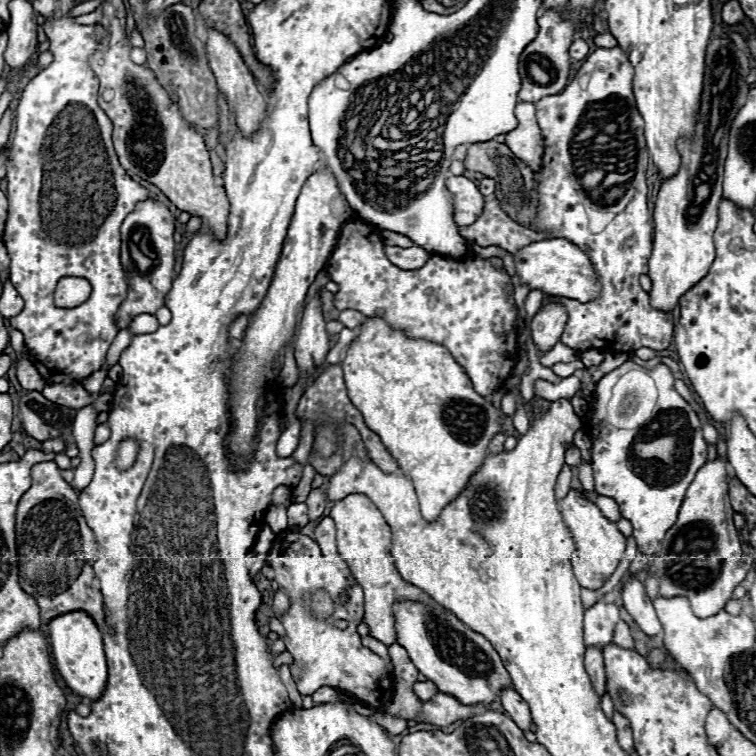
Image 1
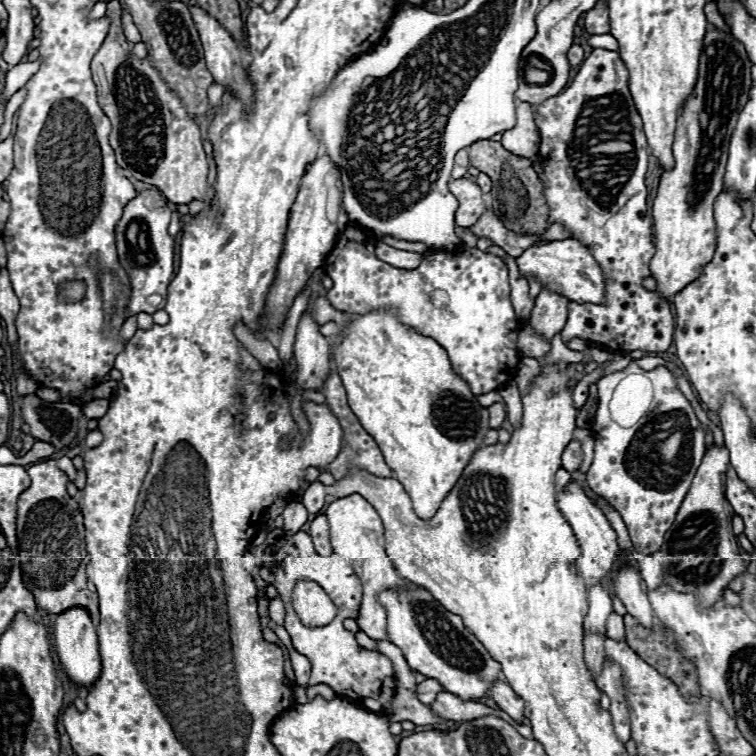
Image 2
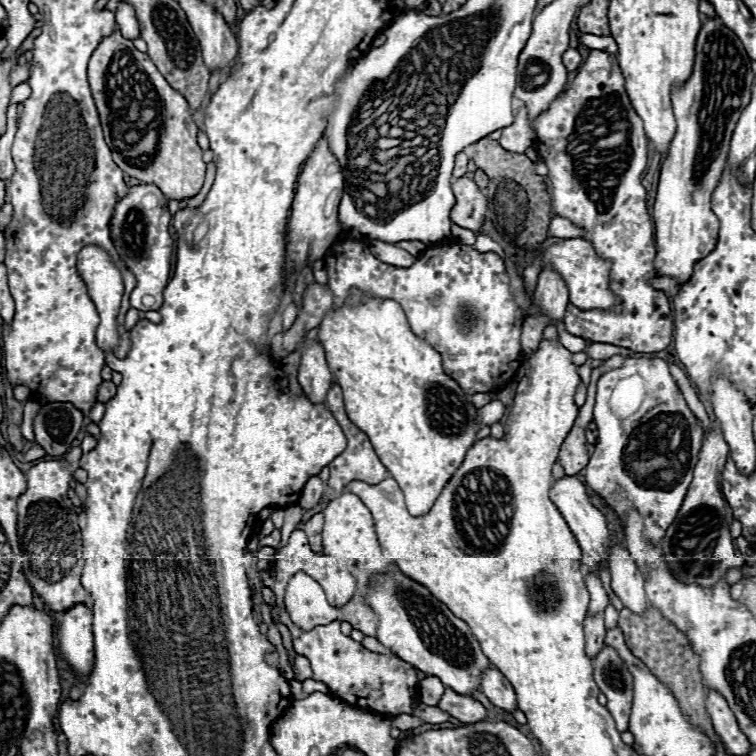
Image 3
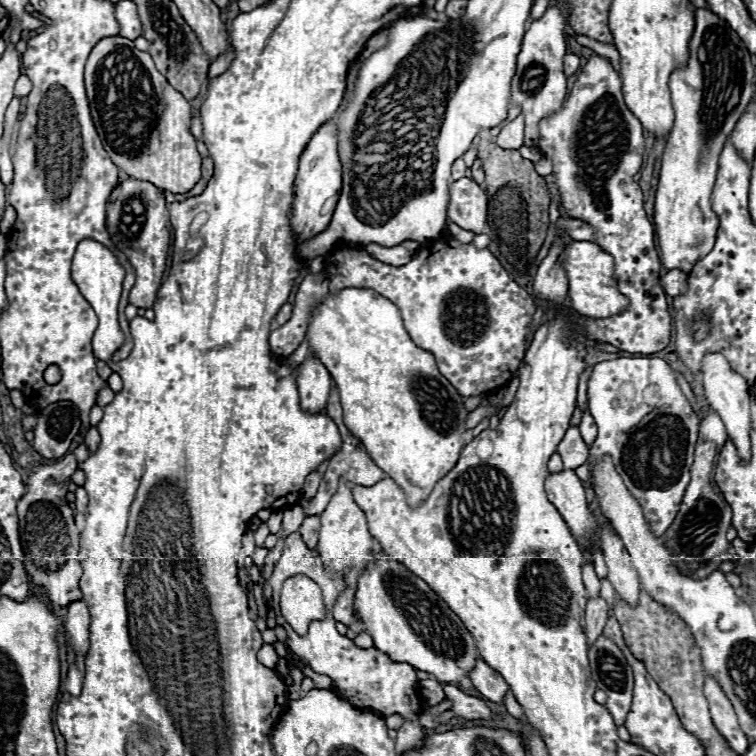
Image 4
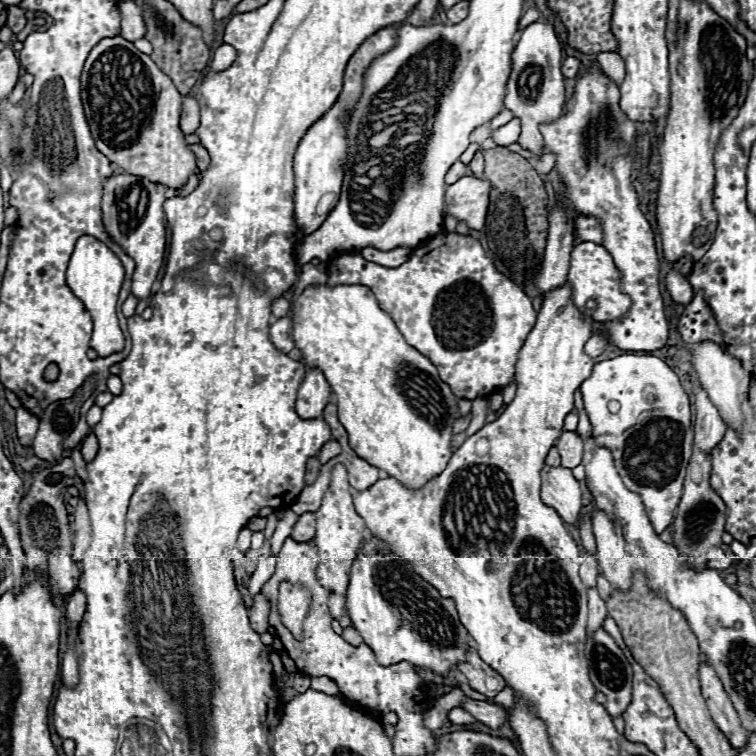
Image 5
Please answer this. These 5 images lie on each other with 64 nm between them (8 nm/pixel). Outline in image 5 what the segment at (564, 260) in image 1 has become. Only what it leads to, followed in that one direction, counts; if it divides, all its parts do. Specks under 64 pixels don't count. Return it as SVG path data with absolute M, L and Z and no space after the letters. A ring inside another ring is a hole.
M580 242L572 250L570 258L570 272L568 282L572 286L572 298L576 306L584 306L586 300L594 298L598 302L598 308L592 310L592 318L596 322L612 322L622 318L630 310L630 296L620 290L620 270L612 262L612 256L606 252L604 246L594 242Z

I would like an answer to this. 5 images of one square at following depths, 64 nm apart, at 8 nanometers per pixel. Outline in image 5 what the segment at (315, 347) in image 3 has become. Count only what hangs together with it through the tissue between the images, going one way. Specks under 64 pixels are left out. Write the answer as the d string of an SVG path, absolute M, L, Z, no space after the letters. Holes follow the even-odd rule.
M308 370L298 388L296 412L304 420L320 418L330 400L330 386L320 370Z

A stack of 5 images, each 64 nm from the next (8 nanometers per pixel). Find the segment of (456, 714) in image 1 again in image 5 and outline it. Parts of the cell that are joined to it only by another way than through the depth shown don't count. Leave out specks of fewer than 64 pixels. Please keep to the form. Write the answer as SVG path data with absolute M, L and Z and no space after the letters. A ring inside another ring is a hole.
M468 698L464 704L462 704L464 710L468 710L476 720L480 720L482 724L490 726L492 730L500 728L504 724L504 716L506 716L506 710L500 706L500 704L490 704L490 702L480 702L480 700L472 700Z

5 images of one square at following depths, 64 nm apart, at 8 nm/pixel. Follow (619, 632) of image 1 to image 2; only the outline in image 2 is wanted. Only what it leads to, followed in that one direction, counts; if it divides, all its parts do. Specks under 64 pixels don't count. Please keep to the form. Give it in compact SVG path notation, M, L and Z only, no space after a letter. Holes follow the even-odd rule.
M610 614L608 618L608 628L606 628L606 634L610 638L616 638L616 640L624 640L624 624L622 624L622 618L618 614Z

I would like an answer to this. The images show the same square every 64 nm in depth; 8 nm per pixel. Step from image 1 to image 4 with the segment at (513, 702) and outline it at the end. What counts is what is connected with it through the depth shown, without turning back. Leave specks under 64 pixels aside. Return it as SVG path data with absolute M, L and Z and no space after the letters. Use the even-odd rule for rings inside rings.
M476 658L476 666L474 670L470 670L468 678L472 680L474 688L488 700L496 702L496 704L502 704L502 698L504 694L510 690L508 684L504 682L504 678L492 670L482 658Z

